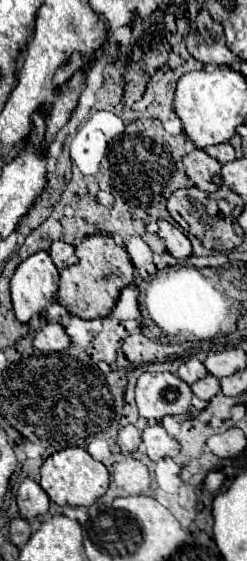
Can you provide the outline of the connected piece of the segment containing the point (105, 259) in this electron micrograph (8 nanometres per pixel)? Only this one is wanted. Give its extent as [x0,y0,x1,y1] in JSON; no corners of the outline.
[58,234,134,318]

